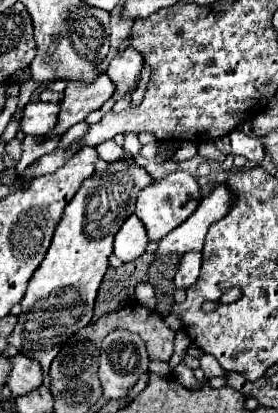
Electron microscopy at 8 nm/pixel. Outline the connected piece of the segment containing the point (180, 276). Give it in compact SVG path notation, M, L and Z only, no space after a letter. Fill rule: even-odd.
M195 251L183 253L181 261L179 261L179 269L173 279L175 285L181 289L191 287L195 283L195 279L199 277L199 267L201 267L201 253L195 253Z

